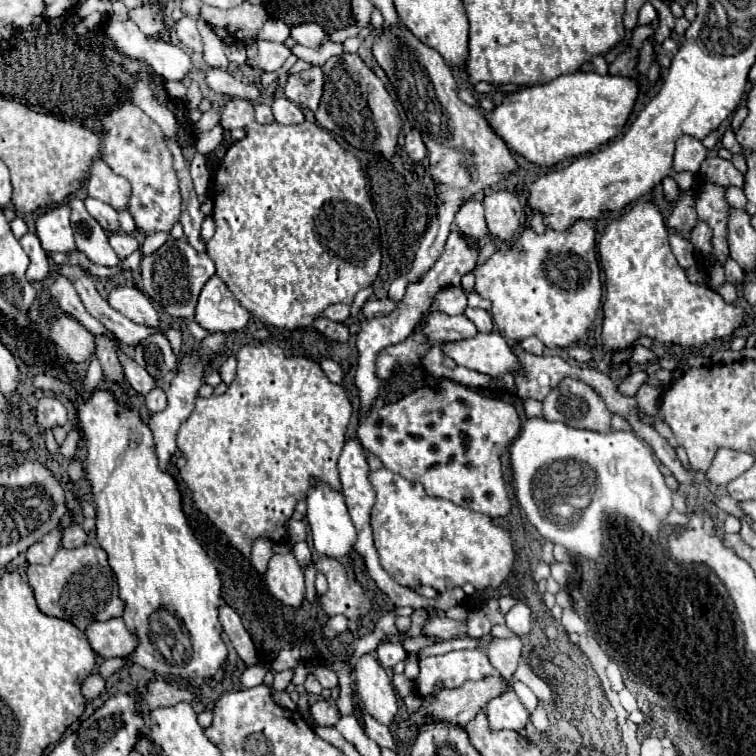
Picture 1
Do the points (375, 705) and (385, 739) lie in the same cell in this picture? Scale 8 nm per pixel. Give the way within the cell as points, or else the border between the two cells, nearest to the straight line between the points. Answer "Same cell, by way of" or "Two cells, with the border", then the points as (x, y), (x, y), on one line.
Two cells, with the border (359, 702), (362, 702), (364, 704), (366, 711), (372, 717), (374, 717), (374, 719), (377, 719), (380, 723), (383, 723), (384, 725), (392, 727)

